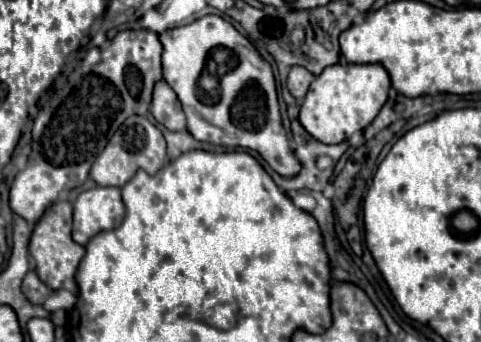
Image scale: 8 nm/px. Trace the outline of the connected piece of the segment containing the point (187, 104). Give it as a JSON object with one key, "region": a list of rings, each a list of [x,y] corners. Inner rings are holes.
{"region":[[[204,16],[194,20],[192,24],[164,30],[160,34],[160,42],[164,46],[164,52],[162,52],[164,80],[182,102],[182,108],[188,120],[188,132],[196,140],[214,144],[214,146],[228,146],[228,148],[232,146],[232,148],[246,148],[246,150],[258,152],[270,164],[270,168],[284,178],[294,178],[300,174],[302,164],[300,160],[296,160],[294,152],[290,150],[282,125],[272,66],[260,56],[260,52],[250,44],[248,38],[244,38],[222,16]]]}

